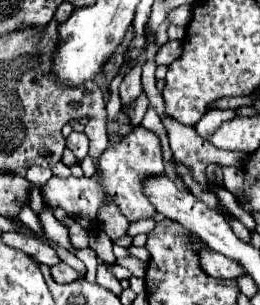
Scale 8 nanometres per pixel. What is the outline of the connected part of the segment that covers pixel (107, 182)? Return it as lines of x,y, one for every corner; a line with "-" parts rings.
136,126
128,136
124,136
116,146
108,146
100,158
100,174
94,174
92,178
56,178
52,176
44,184
44,196
48,198
50,208
62,206
70,214
84,214
90,218
96,218
98,208
104,204
104,200
114,200
120,208
120,212
130,220
138,222
142,218
150,218
156,210
150,204
150,200
142,194
142,180
148,176
160,174
164,170
162,162
162,144
156,132
146,130
142,126

